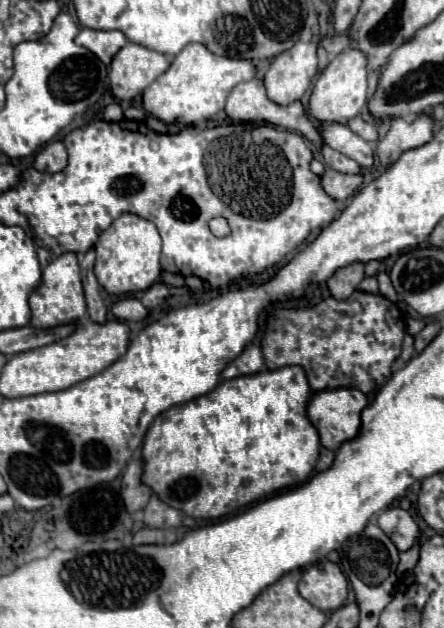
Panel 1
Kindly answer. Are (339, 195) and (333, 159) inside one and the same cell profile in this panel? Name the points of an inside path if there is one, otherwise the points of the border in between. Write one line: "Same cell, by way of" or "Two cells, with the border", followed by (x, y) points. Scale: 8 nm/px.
Two cells, with the border (326, 167), (334, 169), (334, 171), (339, 171), (340, 173), (345, 173), (346, 175), (360, 174)

